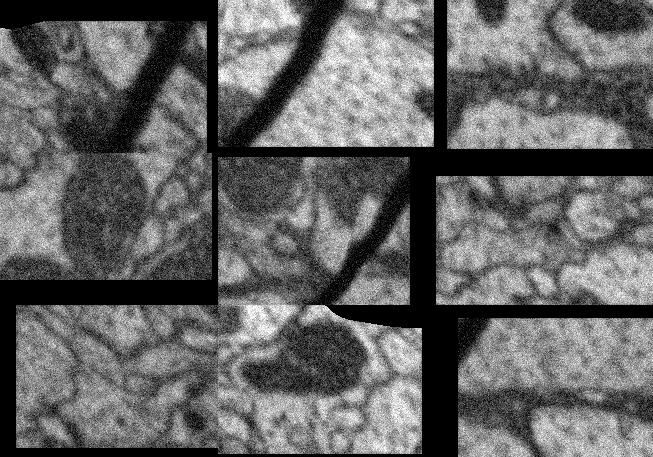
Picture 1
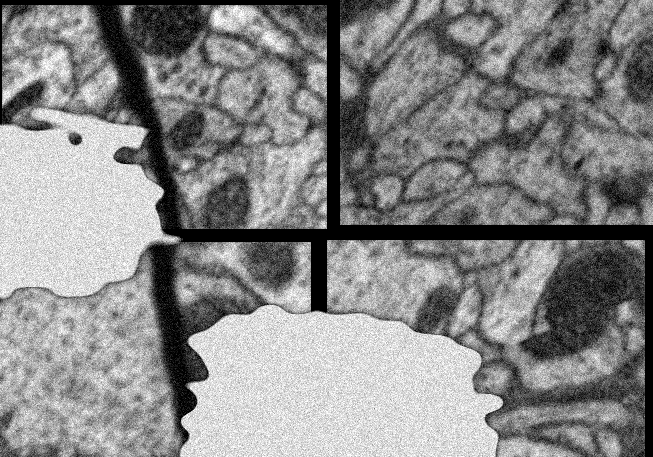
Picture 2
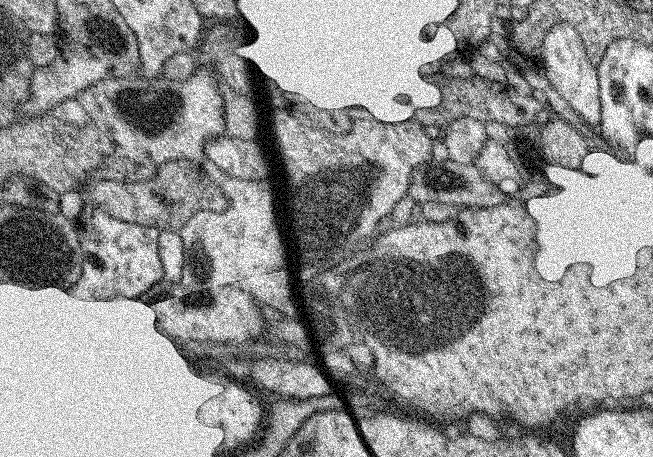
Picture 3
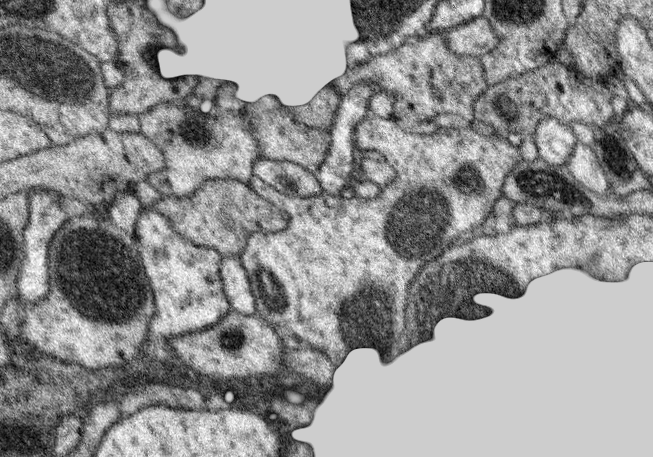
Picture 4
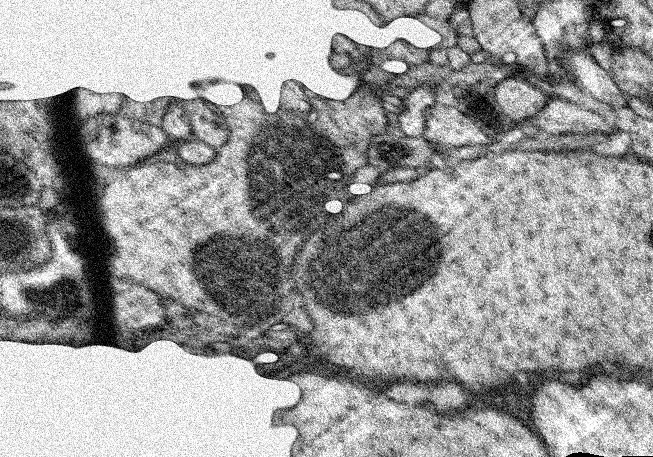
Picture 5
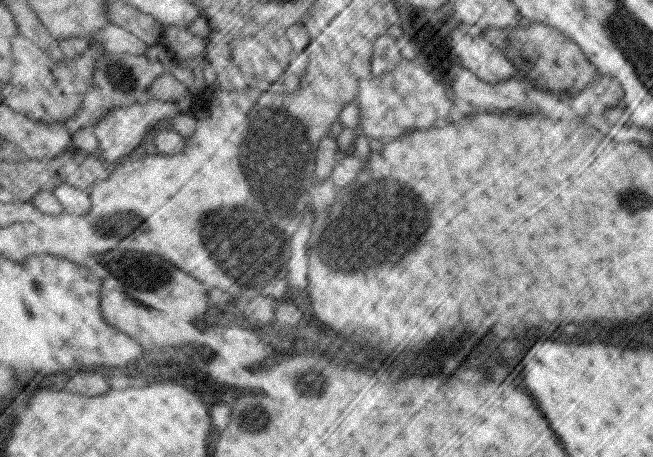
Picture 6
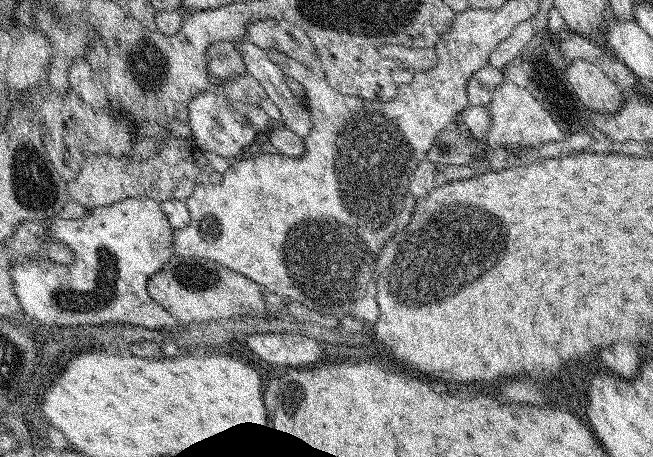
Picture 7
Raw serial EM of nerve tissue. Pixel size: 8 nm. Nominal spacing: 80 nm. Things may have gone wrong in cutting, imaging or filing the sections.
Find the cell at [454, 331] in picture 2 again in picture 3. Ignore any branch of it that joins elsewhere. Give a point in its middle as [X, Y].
[173, 253]

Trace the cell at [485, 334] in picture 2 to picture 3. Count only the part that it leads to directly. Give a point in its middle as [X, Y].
[122, 266]

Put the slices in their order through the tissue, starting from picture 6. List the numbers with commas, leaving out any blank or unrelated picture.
6, 1, 7, 5, 3, 4, 2

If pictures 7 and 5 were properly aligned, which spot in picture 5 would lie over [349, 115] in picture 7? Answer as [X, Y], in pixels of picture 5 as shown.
[259, 123]

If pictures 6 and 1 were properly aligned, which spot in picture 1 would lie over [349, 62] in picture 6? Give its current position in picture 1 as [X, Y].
[393, 443]

